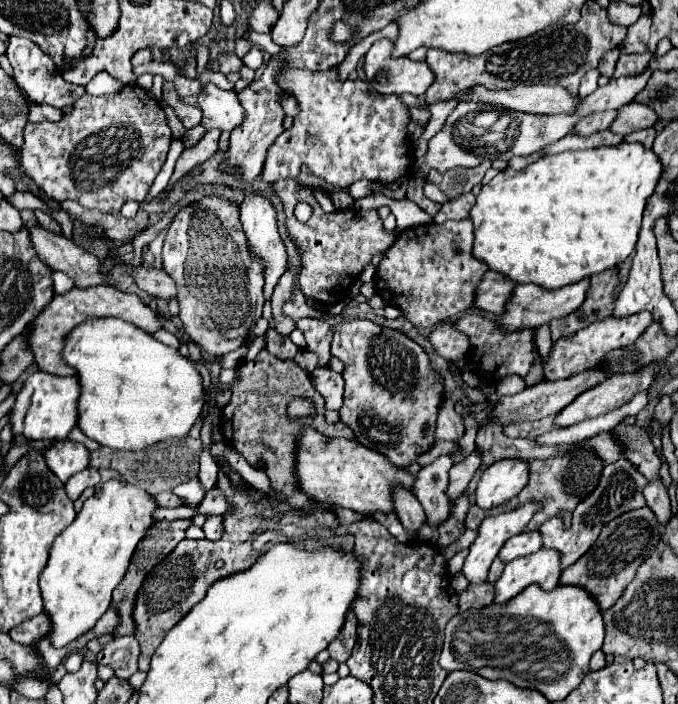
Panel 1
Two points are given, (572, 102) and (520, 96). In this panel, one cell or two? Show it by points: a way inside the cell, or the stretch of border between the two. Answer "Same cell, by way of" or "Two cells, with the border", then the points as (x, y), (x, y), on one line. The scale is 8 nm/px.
Same cell, by way of (546, 96)

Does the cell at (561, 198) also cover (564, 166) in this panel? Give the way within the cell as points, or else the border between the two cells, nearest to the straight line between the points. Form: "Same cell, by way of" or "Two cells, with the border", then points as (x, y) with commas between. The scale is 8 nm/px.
Same cell, by way of (564, 182)

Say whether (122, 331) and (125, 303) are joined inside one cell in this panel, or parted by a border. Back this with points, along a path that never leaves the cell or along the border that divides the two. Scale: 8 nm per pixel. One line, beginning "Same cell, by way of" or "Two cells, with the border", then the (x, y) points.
Two cells, with the border (68, 335), (72, 328), (86, 320), (105, 317), (116, 317), (117, 319), (125, 320), (152, 334)

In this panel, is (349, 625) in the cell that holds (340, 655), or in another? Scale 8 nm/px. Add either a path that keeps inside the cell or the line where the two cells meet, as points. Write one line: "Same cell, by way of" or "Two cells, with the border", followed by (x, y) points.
Same cell, by way of (347, 650)

